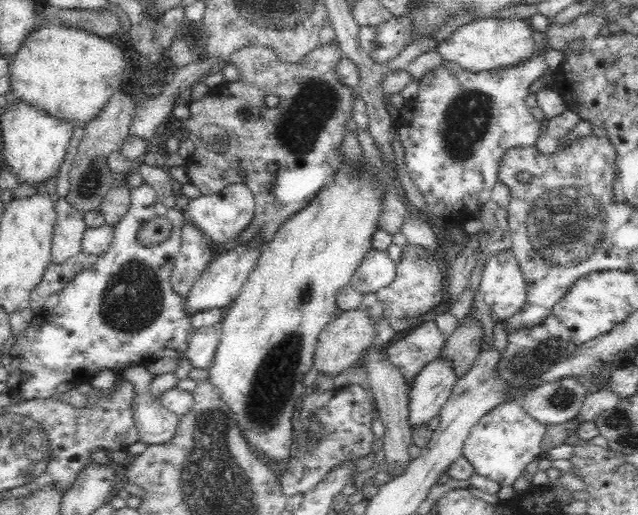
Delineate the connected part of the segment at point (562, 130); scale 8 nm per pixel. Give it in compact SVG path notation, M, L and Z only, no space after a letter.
M570 109L546 120L544 132L536 140L536 148L544 154L552 154L560 148L561 141L569 135L580 120L581 117Z

